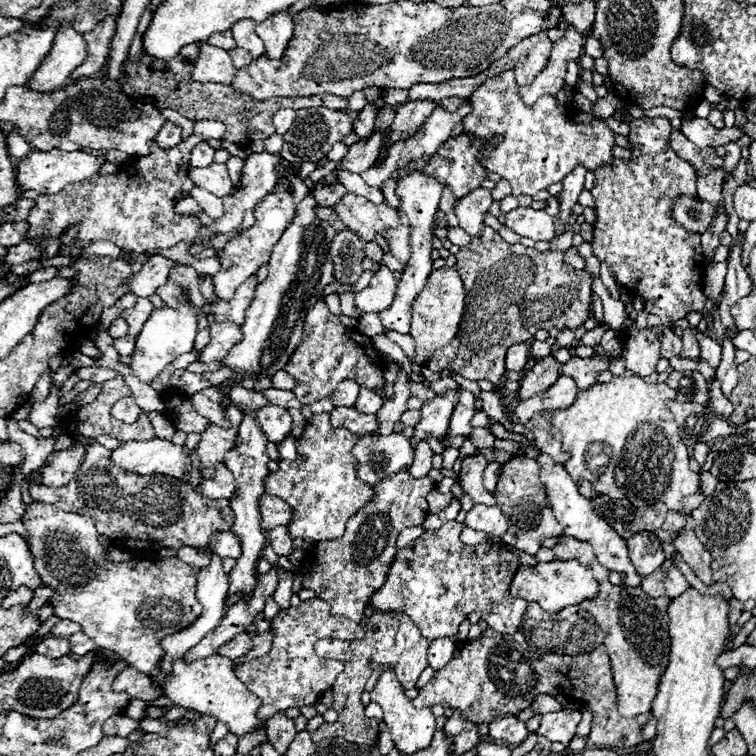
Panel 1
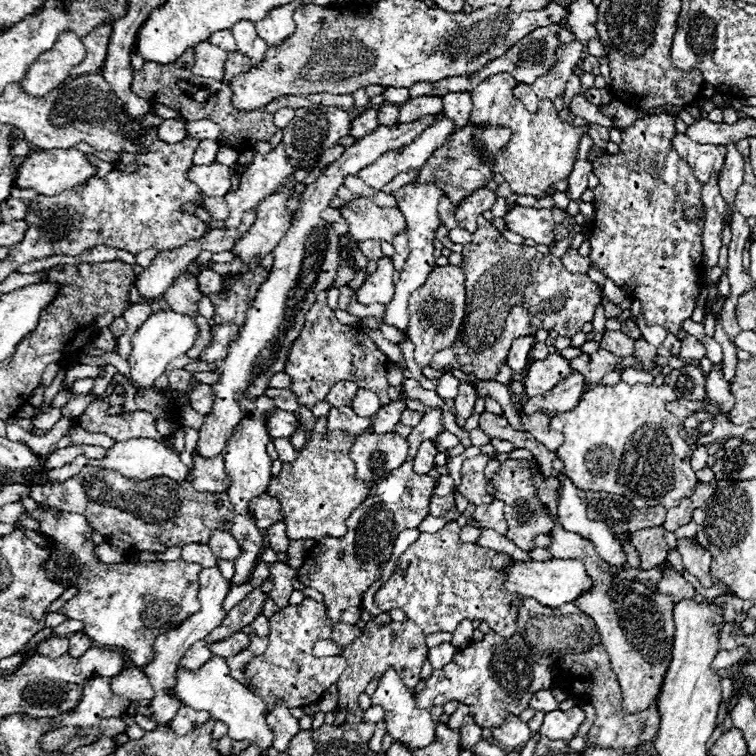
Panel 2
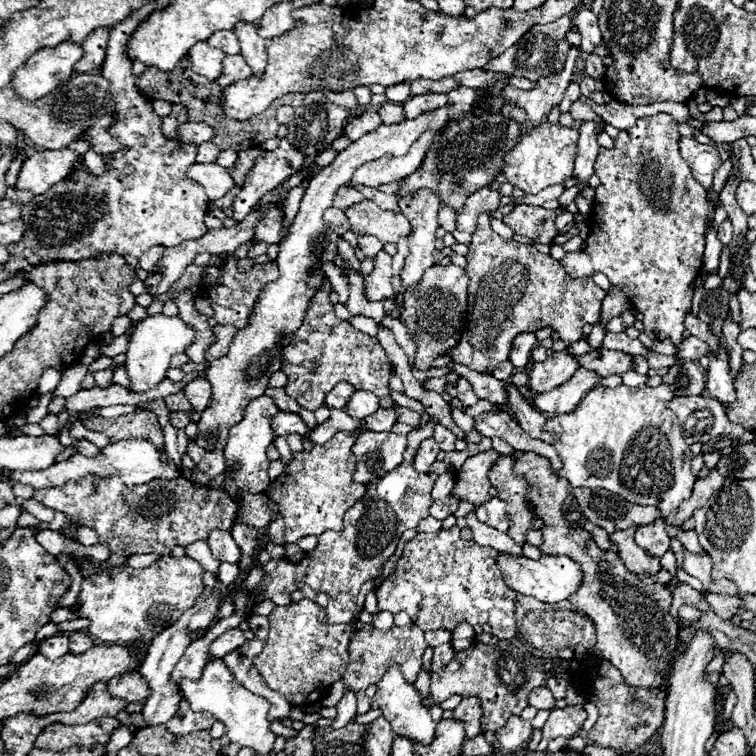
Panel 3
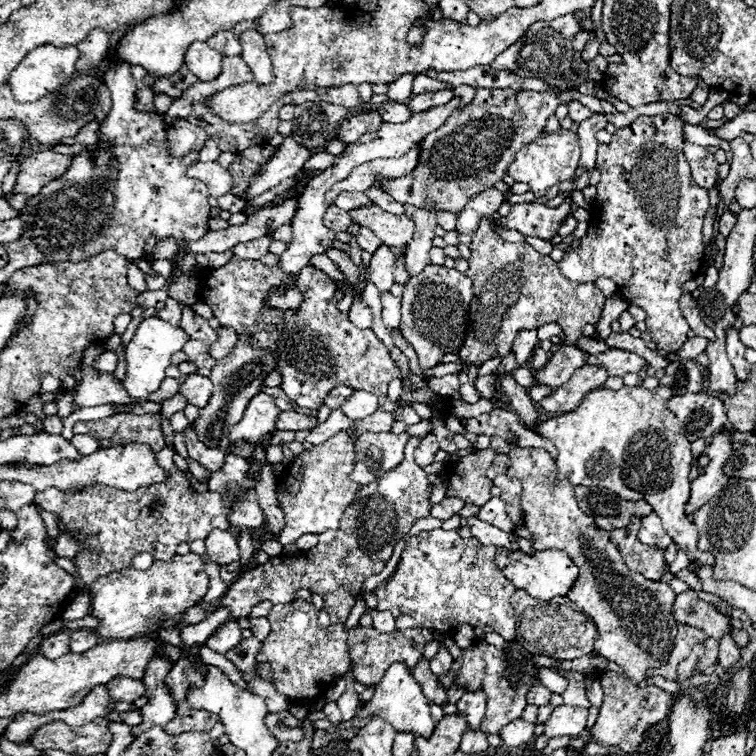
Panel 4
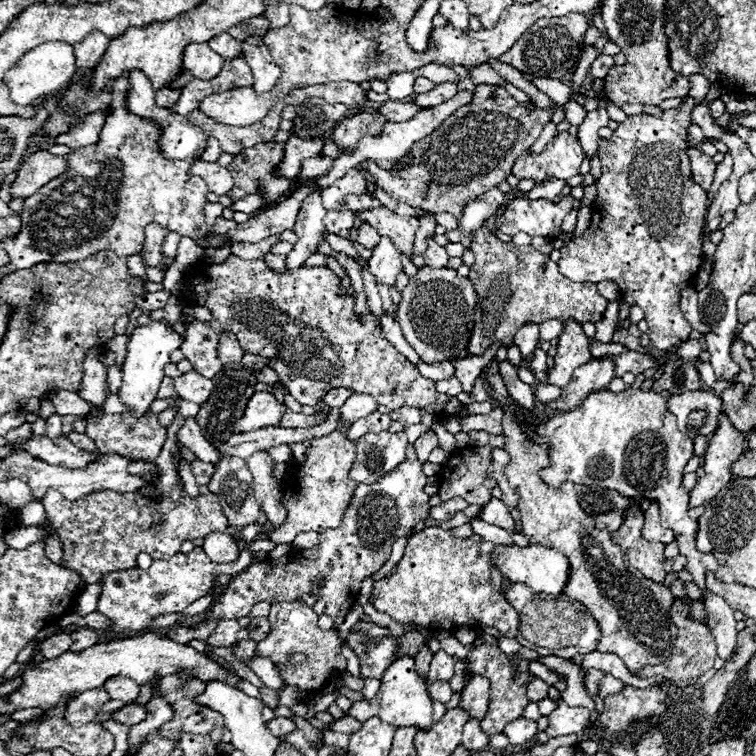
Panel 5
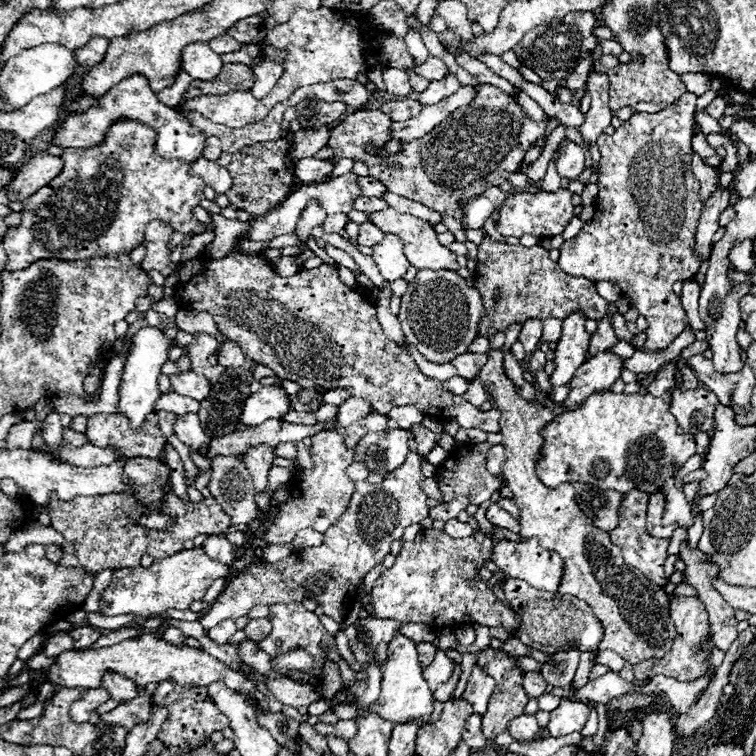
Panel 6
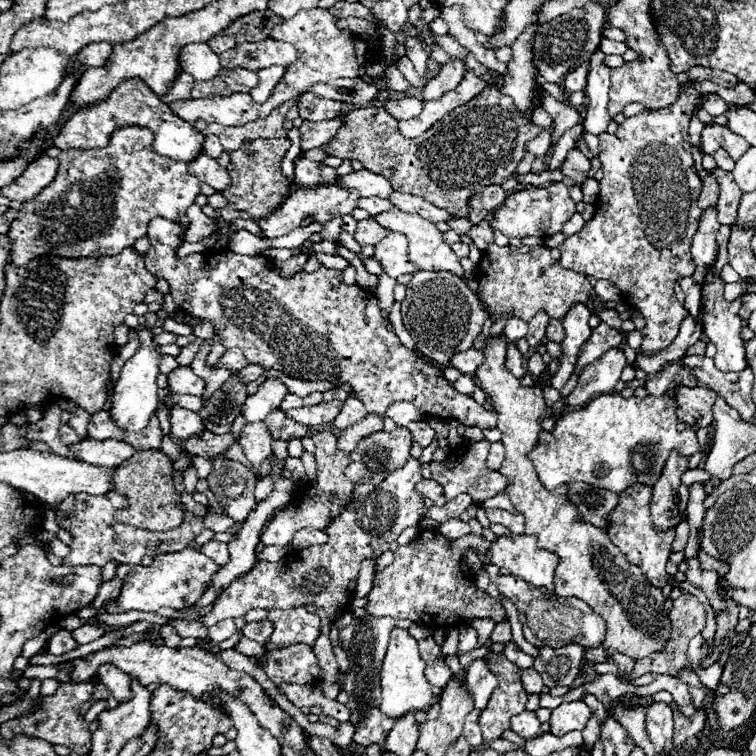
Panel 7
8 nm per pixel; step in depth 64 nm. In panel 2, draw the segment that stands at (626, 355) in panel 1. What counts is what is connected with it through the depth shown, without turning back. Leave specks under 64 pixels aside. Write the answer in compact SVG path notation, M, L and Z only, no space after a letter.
M638 338L638 340L634 342L634 354L632 354L632 356L642 362L644 372L652 372L654 366L656 366L654 360L656 360L656 356L658 356L658 350L656 350L656 346L648 344L644 338Z

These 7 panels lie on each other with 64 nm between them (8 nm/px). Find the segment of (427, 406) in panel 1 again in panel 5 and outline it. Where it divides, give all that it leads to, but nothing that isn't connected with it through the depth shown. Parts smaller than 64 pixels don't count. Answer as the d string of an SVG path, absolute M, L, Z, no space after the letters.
M410 444L404 462L396 466L396 470L384 474L384 478L380 478L376 484L358 484L340 526L336 530L322 532L320 546L302 552L294 550L286 556L286 562L284 558L278 558L252 564L248 570L244 570L244 574L238 574L228 584L220 600L214 600L208 618L238 620L248 616L256 602L296 602L302 592L308 592L326 602L324 614L332 618L334 626L340 626L348 610L354 606L362 580L378 572L388 560L392 542L406 536L412 526L430 516L430 496L424 492L424 486L426 476L414 454L414 446Z

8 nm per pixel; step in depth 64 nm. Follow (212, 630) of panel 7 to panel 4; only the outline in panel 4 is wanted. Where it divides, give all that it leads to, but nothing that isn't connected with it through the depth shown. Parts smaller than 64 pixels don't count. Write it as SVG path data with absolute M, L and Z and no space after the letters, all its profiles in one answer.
M226 622L212 634L212 638L208 640L206 646L218 654L226 654L234 646L238 646L240 640L242 640L242 630L240 630L238 622Z

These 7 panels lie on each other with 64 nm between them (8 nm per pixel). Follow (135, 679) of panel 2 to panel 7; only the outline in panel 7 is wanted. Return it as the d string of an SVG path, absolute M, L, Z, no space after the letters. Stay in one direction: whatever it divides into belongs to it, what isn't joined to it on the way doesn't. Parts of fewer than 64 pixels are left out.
M104 664L104 666L100 666L98 676L100 676L100 682L112 692L112 696L118 702L130 700L130 694L132 694L130 692L130 678L124 672L120 672L116 666Z

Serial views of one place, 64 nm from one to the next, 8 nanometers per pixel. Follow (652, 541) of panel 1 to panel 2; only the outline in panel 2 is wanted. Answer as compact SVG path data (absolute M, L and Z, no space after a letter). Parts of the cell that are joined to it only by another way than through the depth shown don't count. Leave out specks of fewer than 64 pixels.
M656 526L656 528L638 530L630 536L632 546L640 554L640 570L658 568L666 560L668 546L664 542L664 532L666 530L662 526Z

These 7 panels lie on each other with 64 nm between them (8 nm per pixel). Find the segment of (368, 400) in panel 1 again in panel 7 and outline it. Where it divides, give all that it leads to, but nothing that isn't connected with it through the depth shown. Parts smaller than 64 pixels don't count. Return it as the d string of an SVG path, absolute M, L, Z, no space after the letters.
M350 396L350 398L344 402L340 414L336 416L334 426L336 426L338 430L344 430L344 428L356 424L358 420L362 420L362 418L366 418L366 416L368 416L368 410L366 410L366 406L362 404L362 400Z

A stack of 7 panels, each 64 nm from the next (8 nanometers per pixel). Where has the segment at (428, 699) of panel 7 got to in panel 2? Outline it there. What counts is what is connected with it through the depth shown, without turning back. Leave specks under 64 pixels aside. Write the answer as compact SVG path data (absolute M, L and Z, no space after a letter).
M388 668L380 682L378 682L378 688L376 692L372 694L372 704L378 704L384 708L384 722L388 726L388 732L390 736L400 742L400 744L406 744L410 750L416 750L416 748L426 748L428 744L434 742L434 730L436 730L436 722L432 720L432 714L430 710L420 710L416 708L414 704L414 694L410 688L406 688L400 680L400 676L396 674L394 668Z

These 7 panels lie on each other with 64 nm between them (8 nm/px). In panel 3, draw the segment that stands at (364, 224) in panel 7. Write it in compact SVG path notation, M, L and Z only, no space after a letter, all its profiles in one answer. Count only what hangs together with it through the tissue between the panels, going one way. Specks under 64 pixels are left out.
M362 236L362 238L358 238L358 246L360 246L360 250L362 250L368 258L374 258L374 256L380 252L382 242L380 242L378 238L372 238L372 236Z

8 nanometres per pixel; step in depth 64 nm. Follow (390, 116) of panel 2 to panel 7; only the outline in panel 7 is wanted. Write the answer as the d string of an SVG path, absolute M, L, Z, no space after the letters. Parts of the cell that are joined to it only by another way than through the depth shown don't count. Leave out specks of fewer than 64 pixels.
M402 98L402 100L388 100L384 110L396 118L398 122L400 120L410 120L410 118L416 118L420 112L422 112L422 102L418 98Z

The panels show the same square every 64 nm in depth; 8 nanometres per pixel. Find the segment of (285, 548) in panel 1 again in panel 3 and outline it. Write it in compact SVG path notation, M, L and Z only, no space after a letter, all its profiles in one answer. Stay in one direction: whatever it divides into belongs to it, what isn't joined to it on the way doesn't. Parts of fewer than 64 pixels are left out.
M280 516L268 524L268 536L270 536L270 542L284 546L284 520Z

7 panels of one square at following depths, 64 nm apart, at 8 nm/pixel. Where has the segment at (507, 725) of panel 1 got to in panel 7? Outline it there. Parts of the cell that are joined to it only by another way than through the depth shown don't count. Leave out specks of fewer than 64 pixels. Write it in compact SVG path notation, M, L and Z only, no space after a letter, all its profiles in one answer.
M524 710L524 714L518 714L516 718L512 718L510 730L516 732L524 740L532 740L532 738L536 738L540 734L540 722L538 722L534 712Z

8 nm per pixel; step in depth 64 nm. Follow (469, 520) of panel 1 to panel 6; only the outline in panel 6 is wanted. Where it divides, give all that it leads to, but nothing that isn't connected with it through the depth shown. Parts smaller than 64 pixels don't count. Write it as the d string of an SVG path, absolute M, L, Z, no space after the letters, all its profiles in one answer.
M490 504L490 508L486 510L486 518L500 528L508 528L512 532L520 532L520 522L516 518L512 518L504 508L500 508L500 504Z

